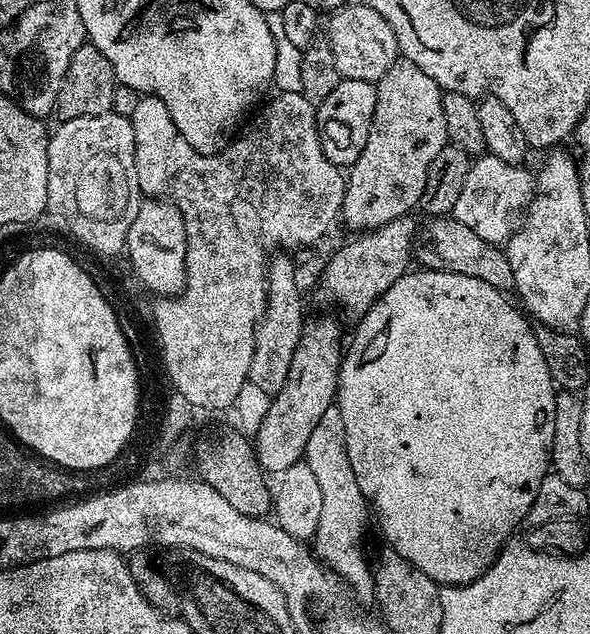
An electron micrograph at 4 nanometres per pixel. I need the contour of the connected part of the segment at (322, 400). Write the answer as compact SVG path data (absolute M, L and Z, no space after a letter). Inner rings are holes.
M317 316L314 320L306 319L301 325L299 346L295 346L295 358L291 358L291 370L287 370L287 382L270 399L267 414L263 414L263 422L259 422L259 430L252 441L257 460L266 473L279 474L287 470L287 466L302 463L307 446L307 438L311 438L311 430L315 430L319 418L327 412L337 398L337 372L341 368L343 340L341 344L341 324L329 316Z

